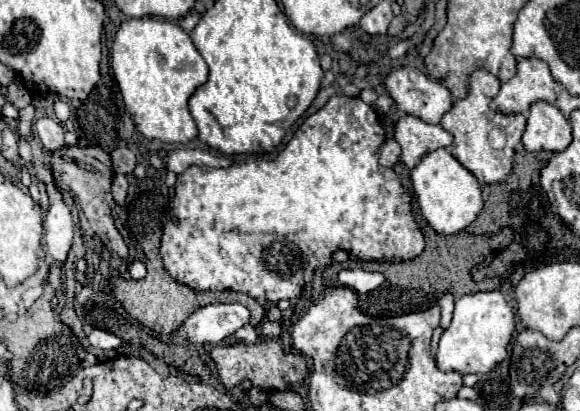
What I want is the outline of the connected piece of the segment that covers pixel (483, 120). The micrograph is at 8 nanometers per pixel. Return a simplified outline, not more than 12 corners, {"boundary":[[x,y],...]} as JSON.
{"boundary":[[478,69],[442,117],[450,153],[484,183],[512,169],[522,113],[490,103],[500,79]]}

